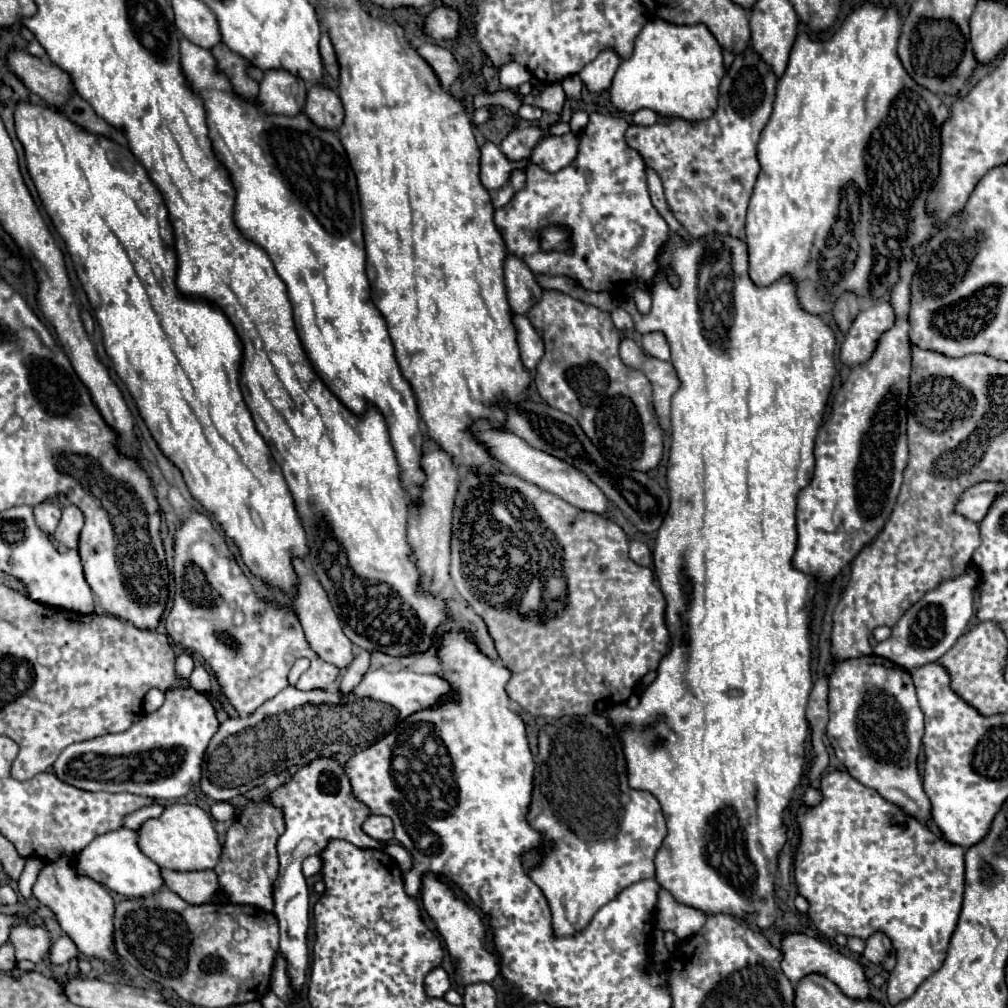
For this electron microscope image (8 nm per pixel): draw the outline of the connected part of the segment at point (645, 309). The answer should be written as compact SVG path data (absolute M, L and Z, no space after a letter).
M638 289L638 291L634 293L634 301L636 301L636 307L638 307L638 311L640 311L642 315L648 315L648 313L650 313L650 309L652 309L652 299L650 299L650 293L648 293L648 291Z

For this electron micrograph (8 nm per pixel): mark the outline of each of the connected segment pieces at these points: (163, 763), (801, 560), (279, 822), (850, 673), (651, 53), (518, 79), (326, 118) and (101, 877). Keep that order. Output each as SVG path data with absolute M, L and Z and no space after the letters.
M190 687L172 689L158 711L144 715L128 731L68 745L52 769L60 781L68 781L68 785L84 791L132 793L164 801L180 799L200 781L204 749L218 727L216 709L204 693Z
M906 261L900 263L900 283L892 289L890 295L890 303L896 311L896 325L880 337L878 347L870 357L870 361L854 367L846 383L838 389L828 423L824 423L816 435L816 445L814 445L816 469L812 481L798 493L796 499L798 543L796 543L796 553L792 557L792 565L802 573L812 575L818 585L830 583L856 557L856 553L880 533L880 529L884 527L886 519L894 509L902 485L902 475L908 463L908 445L906 445L906 403L910 391L908 303L910 303L910 279L914 269L916 263L906 263Z
M260 801L248 803L242 811L238 811L232 827L226 833L226 843L222 847L220 861L214 867L214 873L220 881L220 889L230 897L232 903L254 905L264 911L272 911L272 883L278 875L276 841L282 833L284 819L280 809Z
M878 655L836 661L834 671L828 675L828 709L830 721L826 735L848 773L916 819L926 821L930 815L930 799L922 789L922 779L916 769L924 735L924 715L918 707L912 675Z
M656 19L642 27L632 57L620 63L612 81L610 101L624 113L646 107L660 115L704 121L716 111L722 77L722 47L706 25L672 25L664 19Z
M514 61L500 67L500 83L502 83L504 87L516 89L518 85L530 81L530 77L532 77L532 75L528 73L528 69L524 69L522 65L518 65L518 63L514 63Z
M314 85L308 89L304 113L312 123L320 125L320 129L338 131L344 121L344 109L338 95L326 87Z
M116 829L112 833L104 833L96 837L92 843L88 843L76 861L76 867L82 875L92 877L100 885L108 887L110 891L116 891L124 897L144 897L152 893L154 889L162 887L162 875L160 867L152 863L136 845L136 833L130 829Z

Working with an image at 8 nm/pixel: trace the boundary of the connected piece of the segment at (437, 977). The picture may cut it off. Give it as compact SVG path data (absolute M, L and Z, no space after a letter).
M442 967L432 969L424 979L424 989L430 997L444 997L444 993L452 987L448 973Z

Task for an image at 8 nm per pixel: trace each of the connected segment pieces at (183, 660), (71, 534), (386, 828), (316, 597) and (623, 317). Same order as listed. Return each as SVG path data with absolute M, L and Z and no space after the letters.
M180 653L178 659L176 659L176 673L180 677L190 677L194 669L194 661L192 661L192 655L190 653Z
M68 505L62 509L62 519L60 519L60 525L58 525L54 535L66 547L78 547L78 537L80 537L82 525L84 525L82 511L74 505Z
M370 815L370 817L364 821L362 831L364 831L366 835L370 835L372 839L382 841L382 843L390 843L390 841L394 839L392 819L390 819L390 817L384 817L384 815Z
M292 557L292 567L294 567L294 573L298 577L298 583L296 583L296 595L292 597L292 605L294 605L294 611L304 627L304 633L306 633L306 641L310 643L310 647L316 651L316 655L340 669L348 667L350 661L354 659L354 653L352 653L352 643L350 639L344 635L342 631L342 625L332 609L332 603L328 601L328 595L324 593L322 585L318 583L318 579L314 577L314 573L306 567L306 563L300 559L300 557Z
M622 307L612 309L612 311L610 311L610 315L612 315L612 321L614 321L616 329L620 329L620 331L628 331L628 329L632 329L632 327L634 327L630 313L628 313L628 311L624 311Z

